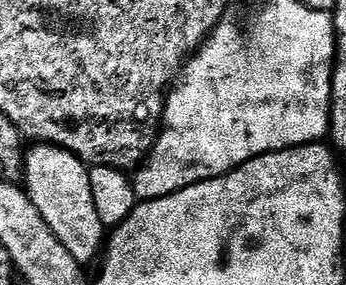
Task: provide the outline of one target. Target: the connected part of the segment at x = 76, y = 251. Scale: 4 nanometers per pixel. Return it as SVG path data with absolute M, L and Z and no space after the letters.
M37 144L31 148L24 155L21 176L25 178L25 196L32 211L76 262L82 266L87 266L93 260L95 262L103 248L105 227L99 220L91 223L88 220L89 216L79 196L81 182L67 168L73 162L72 155L57 146Z

